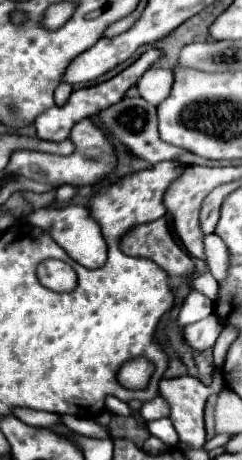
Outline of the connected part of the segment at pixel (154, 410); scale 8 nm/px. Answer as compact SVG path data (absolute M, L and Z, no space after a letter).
M157 393L153 401L147 401L143 403L141 409L139 409L139 415L145 419L145 421L153 421L153 419L161 419L161 417L167 417L169 415L169 407L167 407L167 401Z

